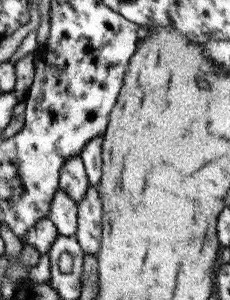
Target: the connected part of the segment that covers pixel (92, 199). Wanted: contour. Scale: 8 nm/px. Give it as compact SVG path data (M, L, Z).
M89 185L77 207L78 227L75 236L84 253L96 256L102 241L102 201L98 189Z

